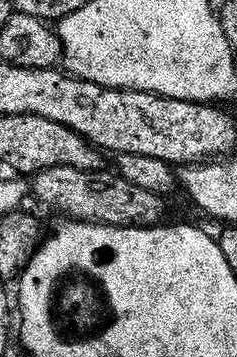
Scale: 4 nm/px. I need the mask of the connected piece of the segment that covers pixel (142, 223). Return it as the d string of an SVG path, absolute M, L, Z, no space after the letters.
M51 167L36 174L31 181L31 193L49 209L58 209L66 218L87 221L90 225L110 225L120 229L147 229L166 220L163 197L140 187L110 171L83 171L75 167Z

